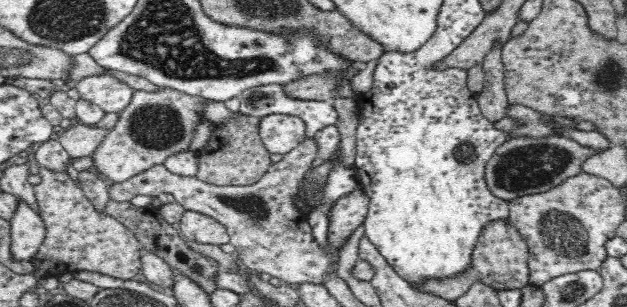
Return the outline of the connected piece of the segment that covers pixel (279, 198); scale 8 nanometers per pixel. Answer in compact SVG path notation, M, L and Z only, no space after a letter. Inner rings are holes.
M305 138L303 143L294 147L283 158L270 165L267 173L256 181L253 185L238 186L218 186L196 179L195 176L181 176L171 172L164 164L153 165L146 171L131 177L121 183L113 182L108 187L109 197L116 202L131 201L135 195L158 196L160 193L171 193L179 205L186 210L204 213L209 217L214 217L222 223L230 235L230 243L235 246L235 256L245 263L245 267L260 273L269 273L271 277L277 277L280 281L286 281L289 285L295 286L299 283L323 284L331 277L337 276L339 263L339 250L329 251L320 246L313 237L311 224L307 213L296 206L298 188L302 184L305 173L312 168L311 161L317 157L317 146L313 138Z

